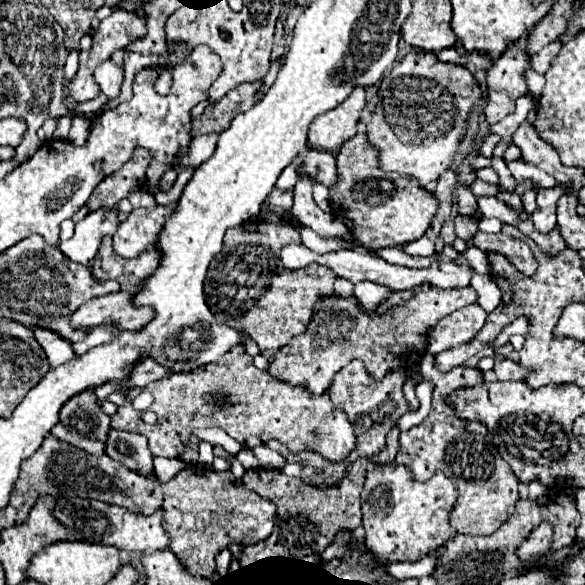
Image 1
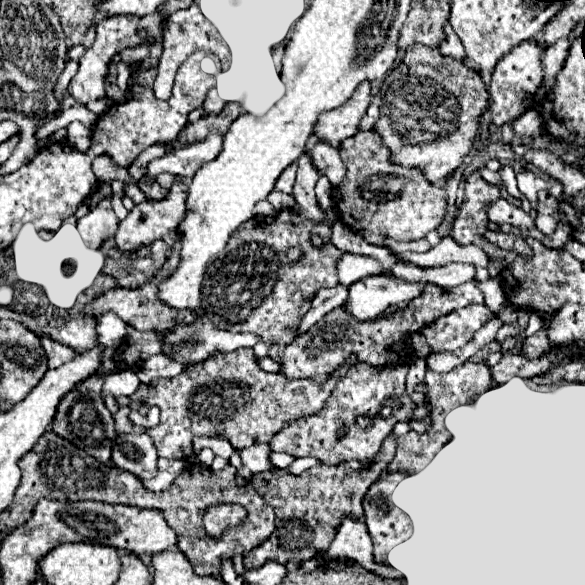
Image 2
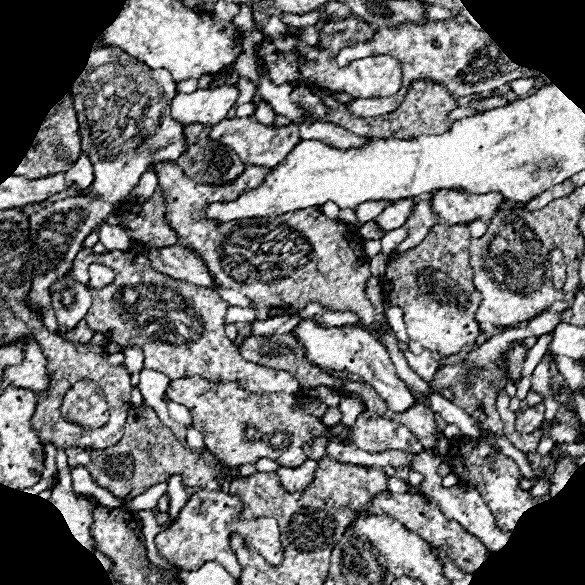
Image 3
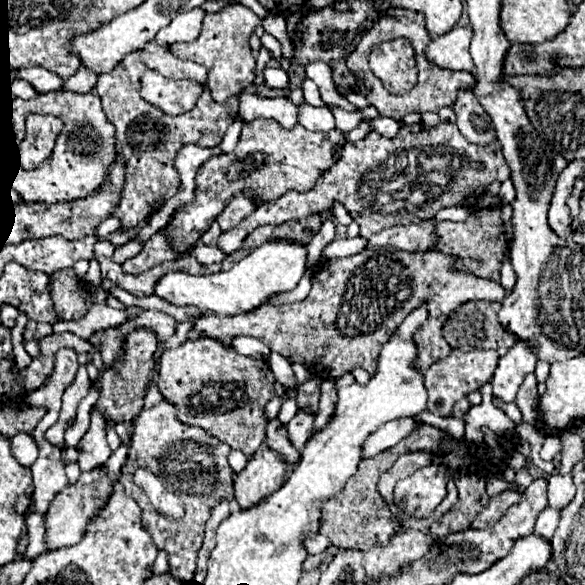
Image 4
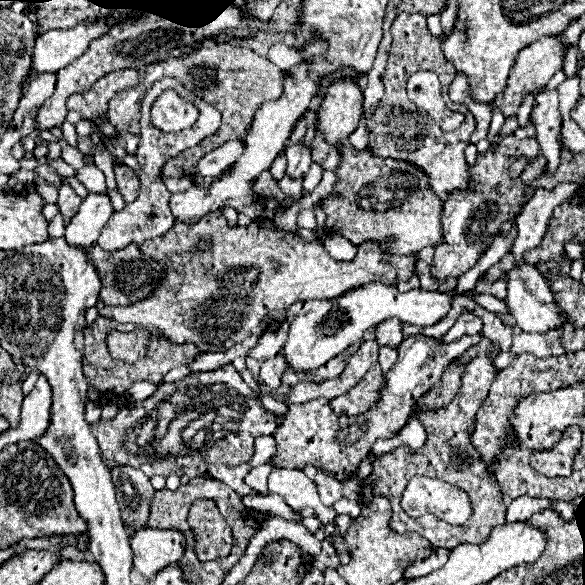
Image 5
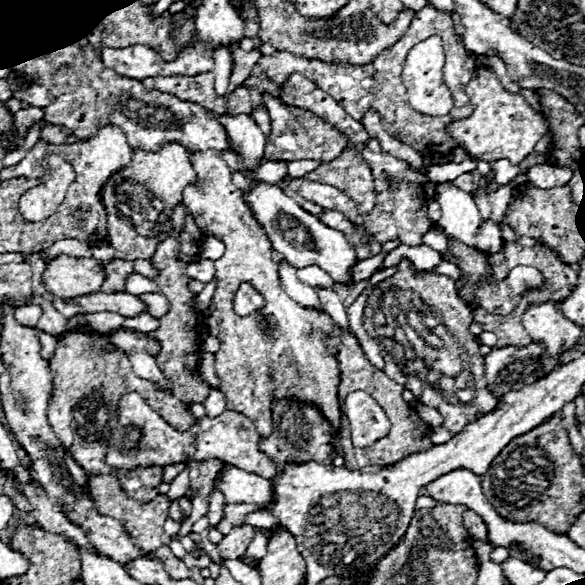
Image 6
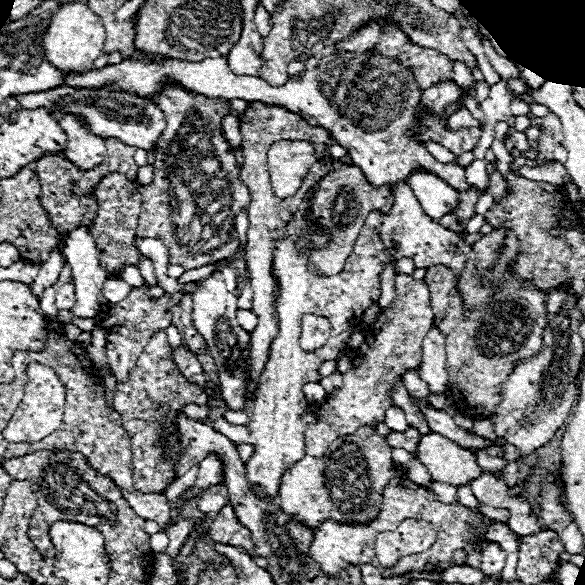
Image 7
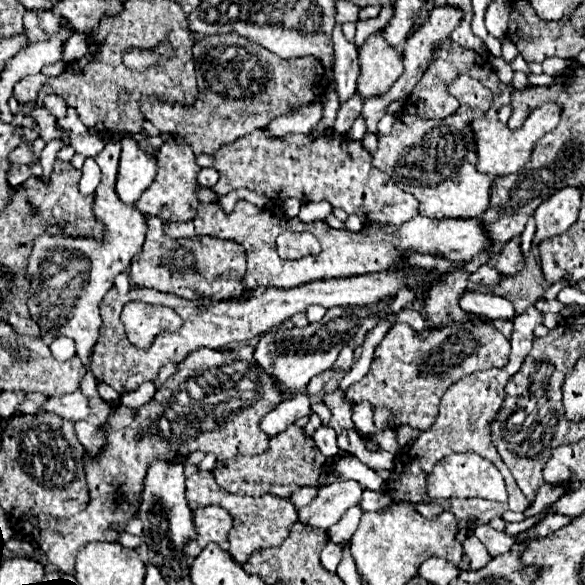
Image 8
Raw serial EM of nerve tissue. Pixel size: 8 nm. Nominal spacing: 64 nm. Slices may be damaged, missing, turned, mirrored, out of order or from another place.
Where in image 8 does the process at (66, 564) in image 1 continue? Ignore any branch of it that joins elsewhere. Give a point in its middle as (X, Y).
(106, 571)

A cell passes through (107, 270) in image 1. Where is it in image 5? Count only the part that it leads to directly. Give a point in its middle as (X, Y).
(128, 276)

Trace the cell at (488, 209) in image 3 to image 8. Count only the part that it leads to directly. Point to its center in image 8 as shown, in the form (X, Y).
(380, 67)

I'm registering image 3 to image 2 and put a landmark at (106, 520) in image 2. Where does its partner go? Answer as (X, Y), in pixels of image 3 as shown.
(0, 320)

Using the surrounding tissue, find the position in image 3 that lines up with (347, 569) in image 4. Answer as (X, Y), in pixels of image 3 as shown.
(474, 77)

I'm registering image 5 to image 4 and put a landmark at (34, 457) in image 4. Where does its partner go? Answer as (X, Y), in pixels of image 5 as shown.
(559, 136)

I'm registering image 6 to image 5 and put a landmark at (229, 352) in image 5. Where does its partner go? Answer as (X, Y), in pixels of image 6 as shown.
(344, 321)

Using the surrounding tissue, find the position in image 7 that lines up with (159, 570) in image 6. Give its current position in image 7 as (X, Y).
(543, 165)

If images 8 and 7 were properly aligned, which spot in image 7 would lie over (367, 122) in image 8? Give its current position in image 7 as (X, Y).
(407, 439)

